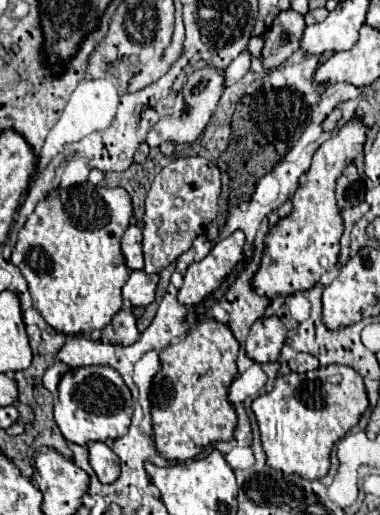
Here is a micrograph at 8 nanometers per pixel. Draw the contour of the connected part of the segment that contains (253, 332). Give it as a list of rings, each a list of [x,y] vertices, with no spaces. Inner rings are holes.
[[[260,317],[252,327],[246,339],[246,353],[258,363],[276,361],[280,349],[286,341],[286,327],[278,317]]]

